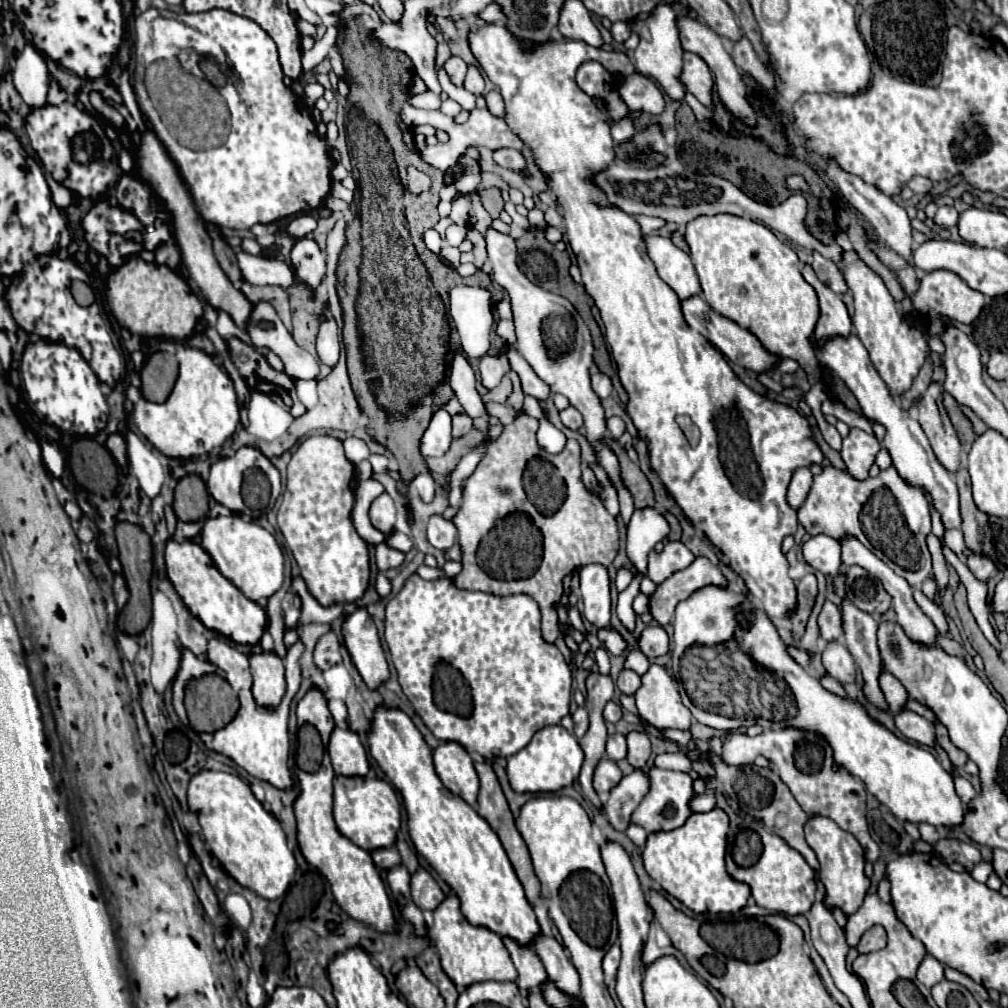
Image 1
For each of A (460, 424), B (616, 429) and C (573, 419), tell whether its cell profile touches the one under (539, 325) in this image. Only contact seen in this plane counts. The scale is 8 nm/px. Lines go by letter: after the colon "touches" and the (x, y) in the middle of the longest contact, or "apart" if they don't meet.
A: apart
B: touches (606, 427)
C: touches (578, 411)

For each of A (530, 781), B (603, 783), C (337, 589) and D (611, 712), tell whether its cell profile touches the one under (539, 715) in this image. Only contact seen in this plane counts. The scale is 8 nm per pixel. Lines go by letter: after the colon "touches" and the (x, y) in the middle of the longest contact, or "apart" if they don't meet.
A: touches (531, 739)
B: apart
C: apart
D: apart

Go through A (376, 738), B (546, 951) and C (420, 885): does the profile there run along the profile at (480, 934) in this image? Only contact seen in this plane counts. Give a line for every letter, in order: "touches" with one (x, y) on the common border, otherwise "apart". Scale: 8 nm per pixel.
A: touches (469, 921)
B: apart
C: touches (438, 904)

